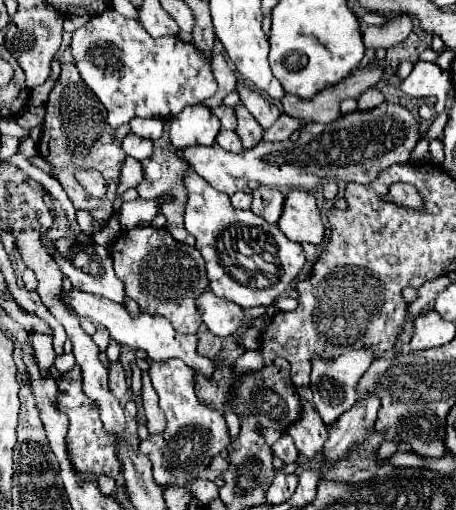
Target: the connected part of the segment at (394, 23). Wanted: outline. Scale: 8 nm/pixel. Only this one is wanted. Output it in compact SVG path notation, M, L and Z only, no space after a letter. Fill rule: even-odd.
M391 17L385 25L379 27L367 27L363 33L365 47L377 51L377 49L389 49L397 43L401 43L413 29L411 17Z

